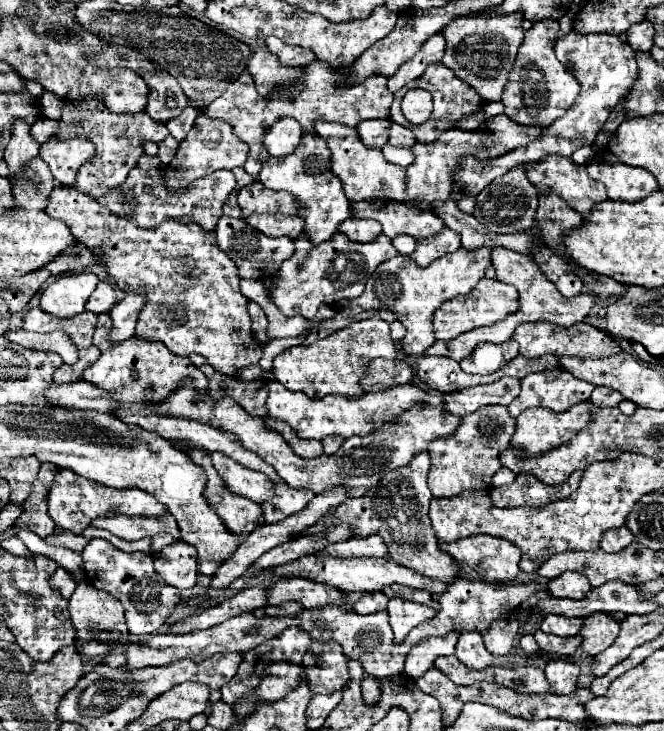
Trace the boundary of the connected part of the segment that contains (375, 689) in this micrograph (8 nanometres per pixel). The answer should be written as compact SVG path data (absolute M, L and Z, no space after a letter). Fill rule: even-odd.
M364 678L364 682L362 682L362 692L364 692L366 702L376 702L376 700L380 698L378 680L376 680L376 678Z

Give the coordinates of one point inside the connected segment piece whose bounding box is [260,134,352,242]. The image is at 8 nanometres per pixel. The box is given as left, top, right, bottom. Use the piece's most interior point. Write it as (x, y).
(306, 174)

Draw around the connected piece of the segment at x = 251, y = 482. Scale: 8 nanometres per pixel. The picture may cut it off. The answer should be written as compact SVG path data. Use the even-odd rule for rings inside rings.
M218 452L212 454L212 462L214 462L216 472L222 476L226 488L232 494L250 498L258 504L262 504L274 496L274 484L266 474L244 468L238 462L234 462L232 458L218 454Z

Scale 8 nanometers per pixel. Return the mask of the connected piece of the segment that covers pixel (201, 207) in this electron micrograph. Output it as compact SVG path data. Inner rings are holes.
M142 154L138 158L136 166L130 170L126 182L122 186L110 188L104 196L98 198L98 202L102 206L106 206L114 216L132 220L140 228L156 228L164 220L178 220L182 224L198 222L204 230L214 230L216 222L222 216L222 206L224 206L228 194L236 186L234 174L230 170L218 170L218 172L194 182L194 186L188 186L186 190L182 190L182 194L170 194L162 182L164 168L166 166L160 162L158 156Z

